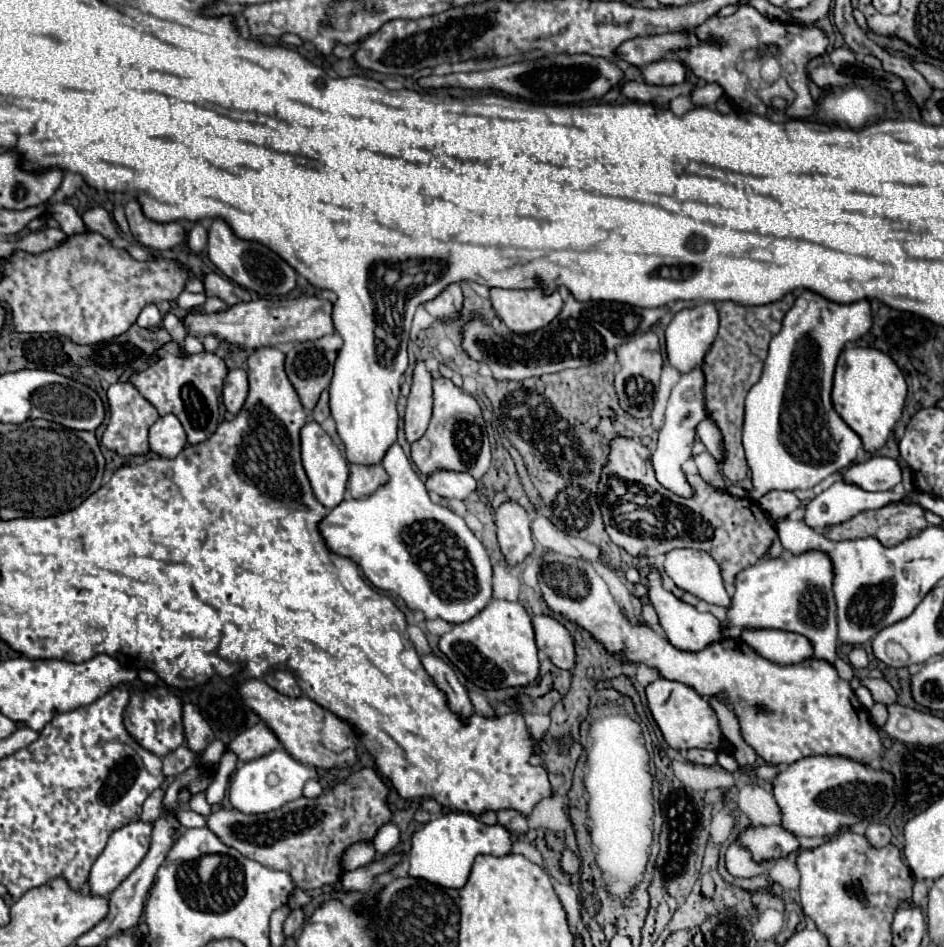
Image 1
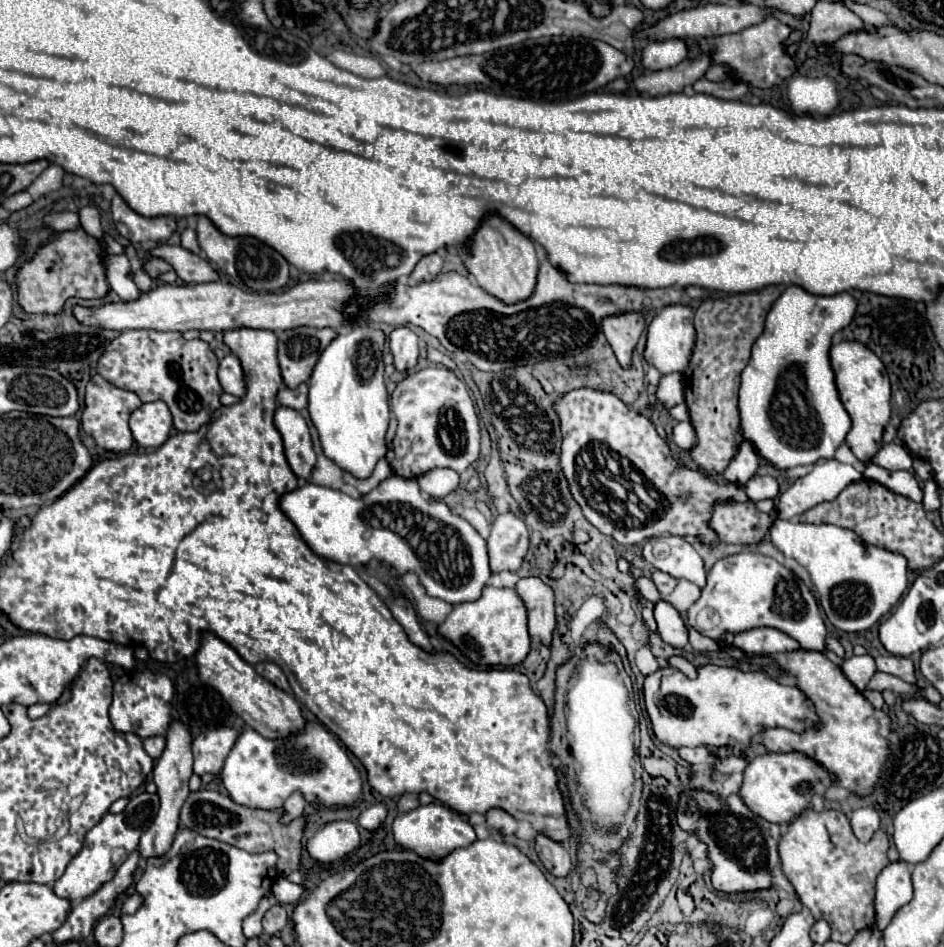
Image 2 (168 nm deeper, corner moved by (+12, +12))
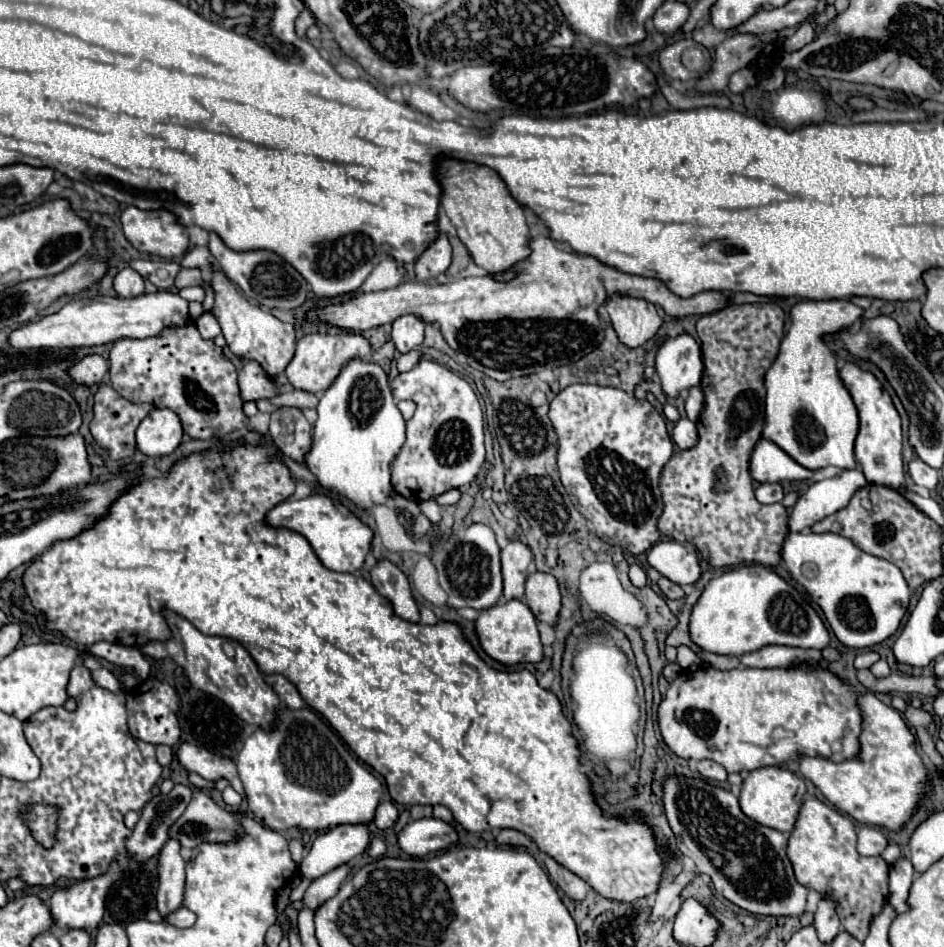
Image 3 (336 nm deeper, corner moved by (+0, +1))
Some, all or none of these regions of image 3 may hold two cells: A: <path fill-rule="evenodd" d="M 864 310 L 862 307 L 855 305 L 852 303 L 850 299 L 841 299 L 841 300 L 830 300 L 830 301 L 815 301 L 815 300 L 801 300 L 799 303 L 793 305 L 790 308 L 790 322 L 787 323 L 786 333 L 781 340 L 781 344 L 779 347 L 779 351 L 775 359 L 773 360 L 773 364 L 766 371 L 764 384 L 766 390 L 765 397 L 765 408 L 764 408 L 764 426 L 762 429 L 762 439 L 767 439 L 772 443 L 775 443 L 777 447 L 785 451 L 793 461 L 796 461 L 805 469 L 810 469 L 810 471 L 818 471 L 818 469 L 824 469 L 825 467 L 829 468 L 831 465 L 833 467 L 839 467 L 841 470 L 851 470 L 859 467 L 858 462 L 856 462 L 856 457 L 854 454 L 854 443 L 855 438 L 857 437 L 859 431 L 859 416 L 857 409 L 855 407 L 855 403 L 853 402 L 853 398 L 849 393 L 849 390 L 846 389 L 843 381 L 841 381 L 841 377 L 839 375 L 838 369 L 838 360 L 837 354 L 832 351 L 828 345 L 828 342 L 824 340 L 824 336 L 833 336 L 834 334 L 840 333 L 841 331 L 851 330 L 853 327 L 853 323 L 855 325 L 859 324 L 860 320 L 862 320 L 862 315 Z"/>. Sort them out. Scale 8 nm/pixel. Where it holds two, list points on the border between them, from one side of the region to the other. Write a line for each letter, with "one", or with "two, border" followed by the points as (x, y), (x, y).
A: one

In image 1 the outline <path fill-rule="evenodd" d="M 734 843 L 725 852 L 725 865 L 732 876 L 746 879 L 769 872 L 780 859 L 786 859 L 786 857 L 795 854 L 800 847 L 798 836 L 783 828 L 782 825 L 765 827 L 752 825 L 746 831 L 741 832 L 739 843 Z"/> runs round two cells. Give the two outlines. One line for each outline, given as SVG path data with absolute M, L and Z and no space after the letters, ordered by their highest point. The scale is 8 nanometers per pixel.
M752 825L739 837L740 846L748 848L755 861L786 859L799 851L798 836L782 825L758 827Z
M734 842L725 852L725 865L732 876L751 878L769 872L780 859L767 859L755 861L748 848Z

